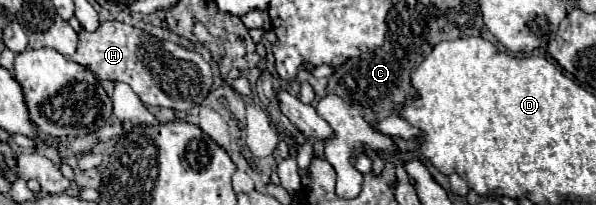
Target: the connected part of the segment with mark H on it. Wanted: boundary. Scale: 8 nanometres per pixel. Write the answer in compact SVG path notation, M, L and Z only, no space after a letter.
M104 21L98 31L80 31L80 43L72 57L88 67L98 79L128 83L146 105L168 107L174 111L190 111L198 107L210 93L212 69L200 53L188 51L170 41L160 41L134 25L120 21Z

